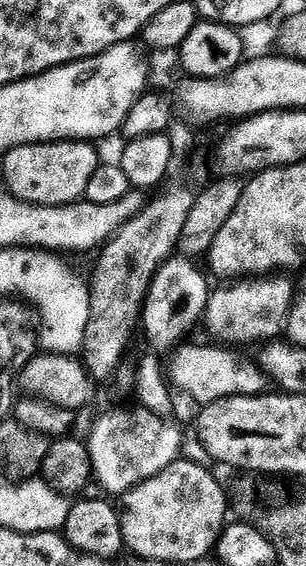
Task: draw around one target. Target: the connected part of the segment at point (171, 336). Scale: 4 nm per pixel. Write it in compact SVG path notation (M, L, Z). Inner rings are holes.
M172 254L161 264L152 280L142 309L142 321L144 320L144 332L157 353L168 354L181 347L187 341L184 339L187 338L188 331L205 319L210 295L209 277L206 272L204 277L203 270L196 264L199 263L187 255Z

